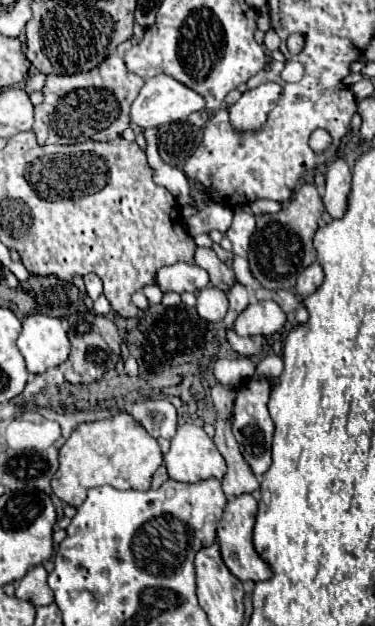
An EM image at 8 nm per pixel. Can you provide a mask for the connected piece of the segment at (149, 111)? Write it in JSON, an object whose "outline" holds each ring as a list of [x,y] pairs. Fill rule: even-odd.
{"outline":[[[159,74],[159,76],[153,76],[153,78],[149,78],[145,82],[145,86],[139,92],[139,96],[131,104],[131,122],[135,126],[139,126],[141,130],[157,128],[157,126],[161,126],[165,122],[185,120],[189,114],[193,114],[197,110],[203,110],[203,106],[205,106],[205,100],[199,94],[195,94],[193,90],[189,90],[187,86],[183,86],[175,78]]]}

